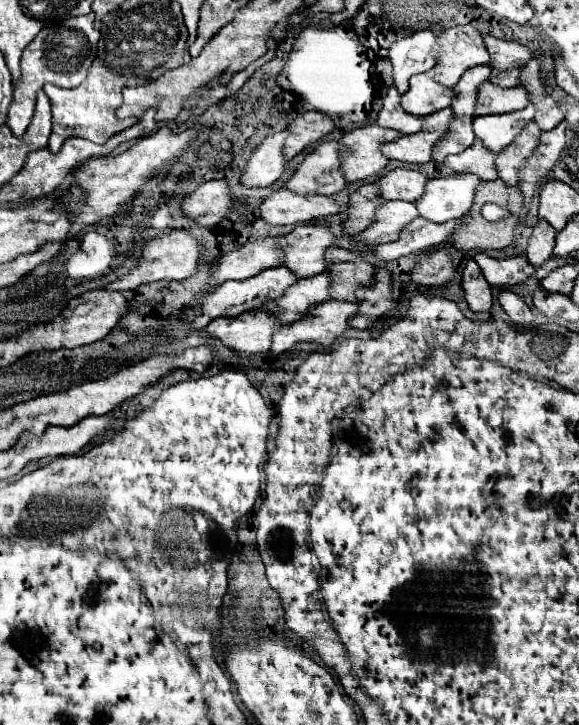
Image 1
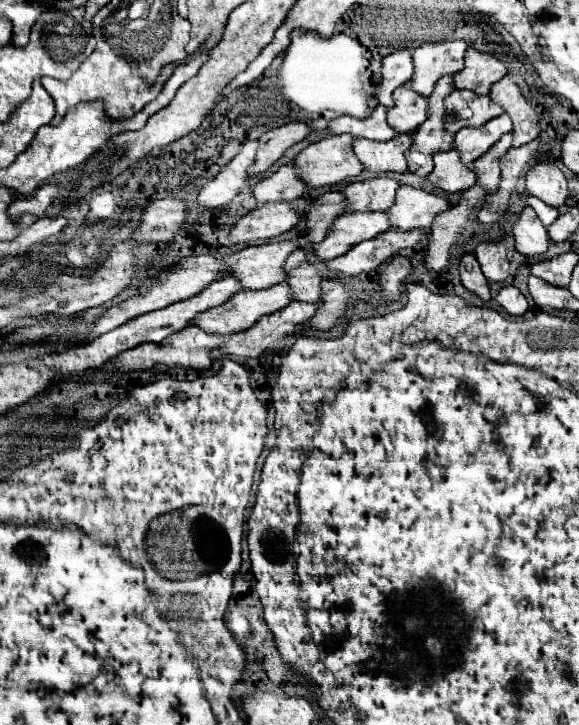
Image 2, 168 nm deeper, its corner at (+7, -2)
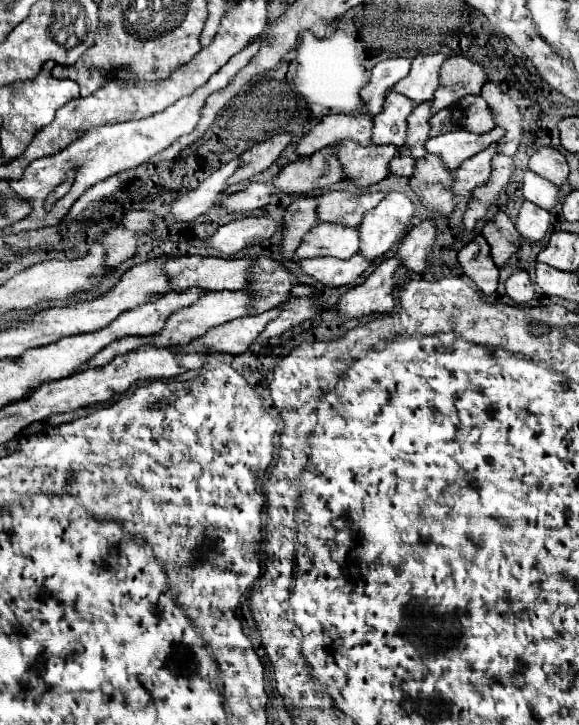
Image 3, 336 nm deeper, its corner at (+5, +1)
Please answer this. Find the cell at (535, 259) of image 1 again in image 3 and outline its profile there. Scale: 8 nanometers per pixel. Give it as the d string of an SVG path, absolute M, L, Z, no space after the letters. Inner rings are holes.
M523 201L515 227L517 227L517 231L521 233L523 239L541 241L549 231L549 223L551 223L549 211L537 207L531 201Z

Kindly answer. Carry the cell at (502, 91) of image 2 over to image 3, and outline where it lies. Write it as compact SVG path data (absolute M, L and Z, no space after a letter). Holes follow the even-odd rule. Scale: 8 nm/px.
M485 83L481 87L481 97L487 101L489 111L497 127L505 129L503 139L497 143L501 155L515 155L521 139L521 113L517 105L499 89L495 83Z

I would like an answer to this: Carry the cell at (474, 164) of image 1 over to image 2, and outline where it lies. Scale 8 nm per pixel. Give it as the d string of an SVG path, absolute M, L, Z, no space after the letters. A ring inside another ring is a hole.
M457 150L435 154L433 160L435 160L435 168L429 174L429 180L433 182L433 186L455 194L455 192L467 190L477 182L475 170L463 164Z

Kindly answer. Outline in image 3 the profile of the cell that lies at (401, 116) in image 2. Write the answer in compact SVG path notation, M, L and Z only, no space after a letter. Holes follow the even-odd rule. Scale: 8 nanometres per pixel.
M389 91L383 103L383 111L373 119L375 125L371 133L371 143L401 147L407 137L407 115L413 111L413 107L415 103L411 103L411 99Z

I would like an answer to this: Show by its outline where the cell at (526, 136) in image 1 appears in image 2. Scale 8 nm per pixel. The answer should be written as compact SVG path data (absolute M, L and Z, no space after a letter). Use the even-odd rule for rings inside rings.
M505 134L495 146L491 146L481 158L477 158L471 166L473 170L477 170L477 176L481 182L481 186L485 186L485 190L489 190L489 194L493 194L499 188L501 182L501 170L499 170L499 158L511 148L513 142L513 134Z

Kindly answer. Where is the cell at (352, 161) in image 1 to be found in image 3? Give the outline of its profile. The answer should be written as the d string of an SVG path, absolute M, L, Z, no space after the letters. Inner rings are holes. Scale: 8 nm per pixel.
M325 147L311 157L301 157L295 163L285 165L273 179L273 187L289 195L309 195L315 189L329 187L343 179L339 161L335 159L335 147Z

